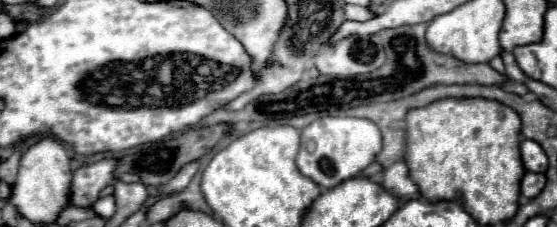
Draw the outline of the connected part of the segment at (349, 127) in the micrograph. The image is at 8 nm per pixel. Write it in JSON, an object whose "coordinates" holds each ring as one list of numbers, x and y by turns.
{"coordinates":[[320,117,302,129,302,145,296,157,296,165,302,175,324,189,330,189,364,171,380,149,382,135,372,121,356,117]]}

